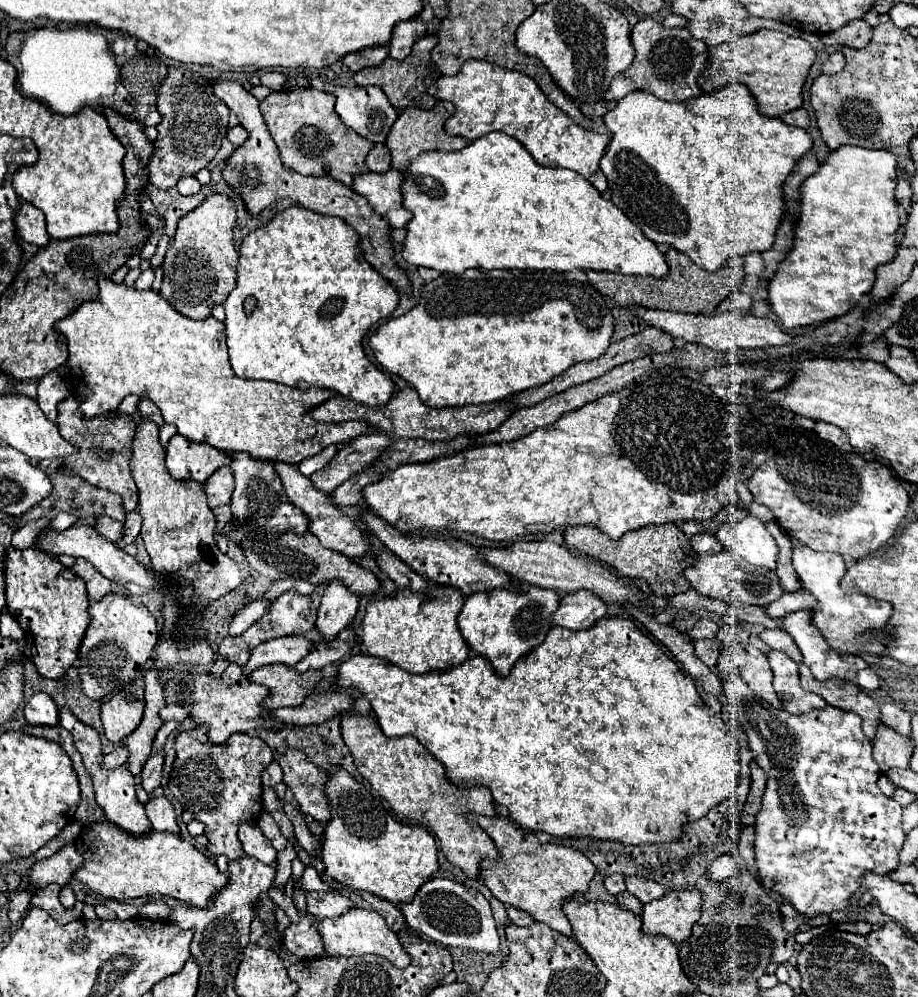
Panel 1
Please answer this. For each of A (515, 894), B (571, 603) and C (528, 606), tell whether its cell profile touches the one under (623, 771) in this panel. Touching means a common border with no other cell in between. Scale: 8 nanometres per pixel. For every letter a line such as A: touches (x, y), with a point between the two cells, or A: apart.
A: touches (520, 826)
B: touches (579, 630)
C: touches (515, 662)

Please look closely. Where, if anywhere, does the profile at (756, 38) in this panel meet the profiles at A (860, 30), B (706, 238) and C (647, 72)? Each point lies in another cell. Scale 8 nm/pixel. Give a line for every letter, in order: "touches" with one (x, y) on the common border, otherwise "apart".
A: apart
B: touches (752, 94)
C: touches (702, 71)

